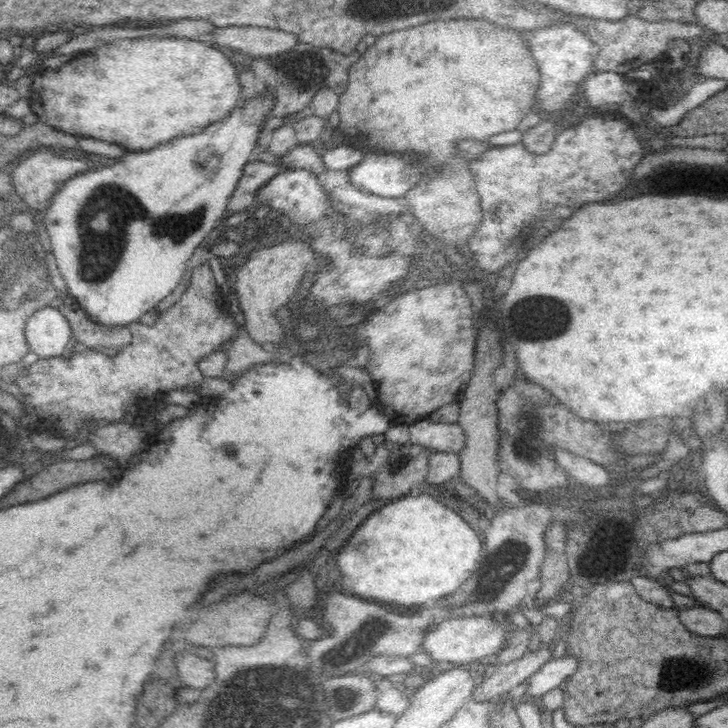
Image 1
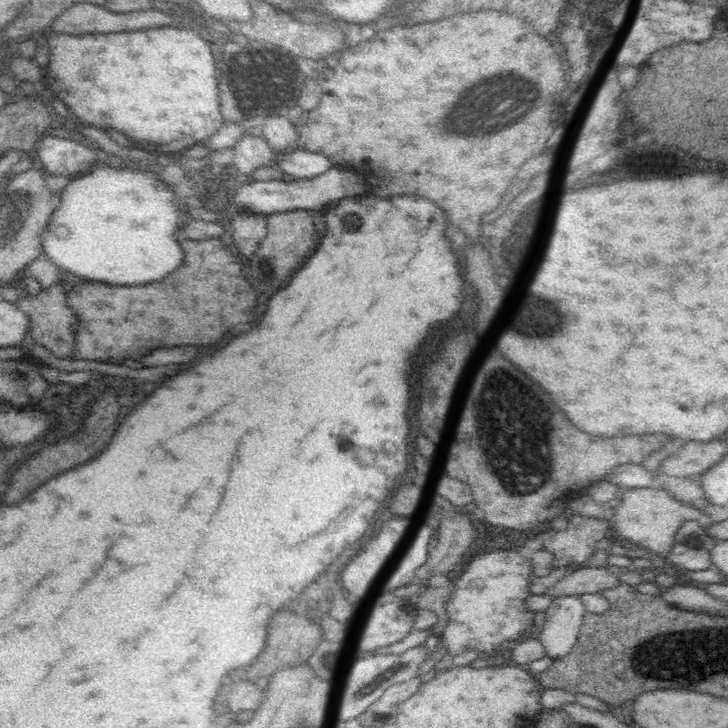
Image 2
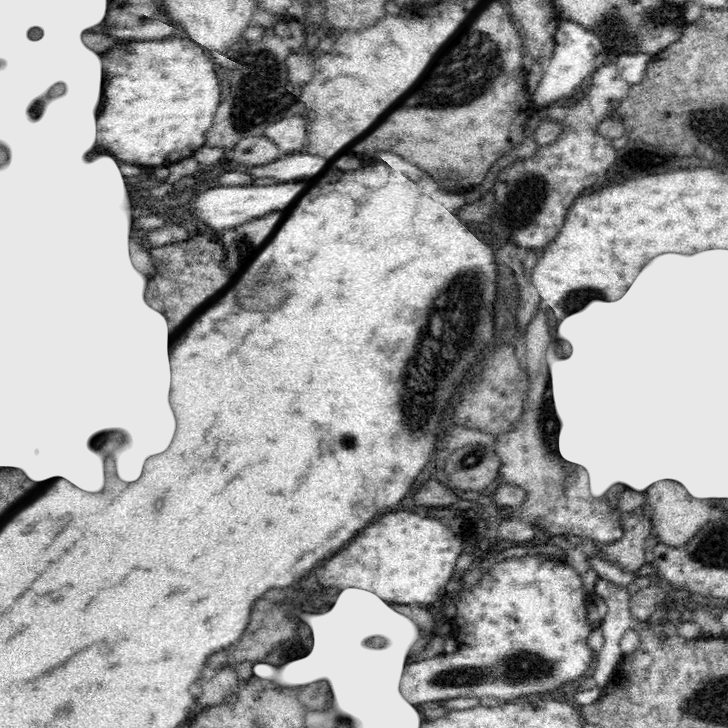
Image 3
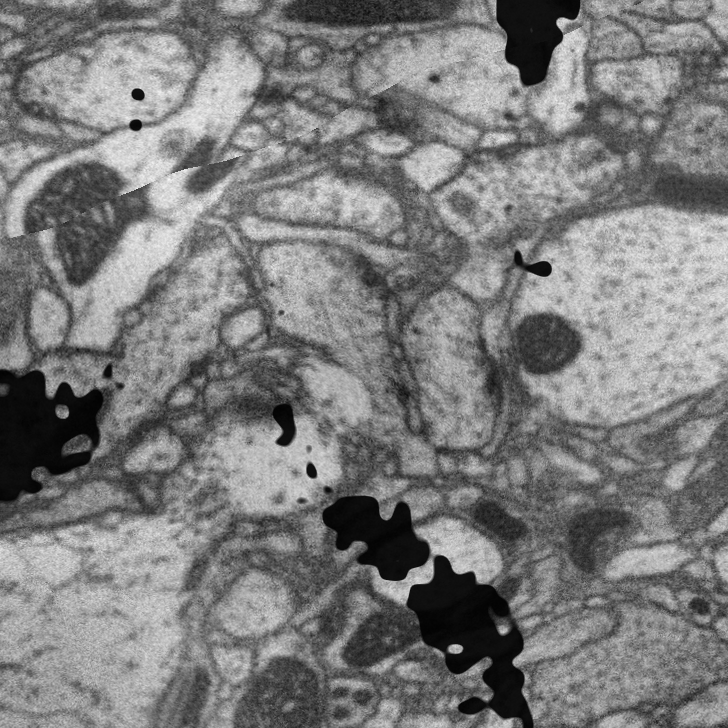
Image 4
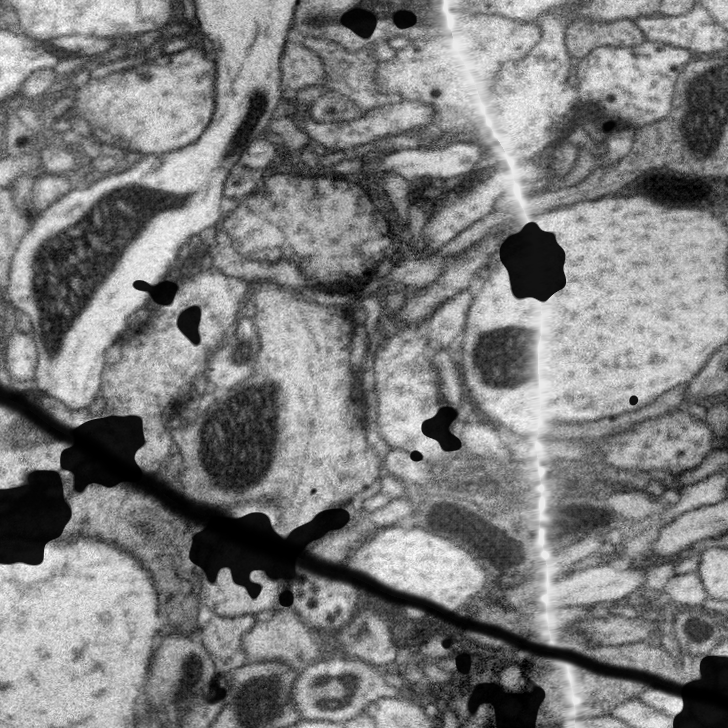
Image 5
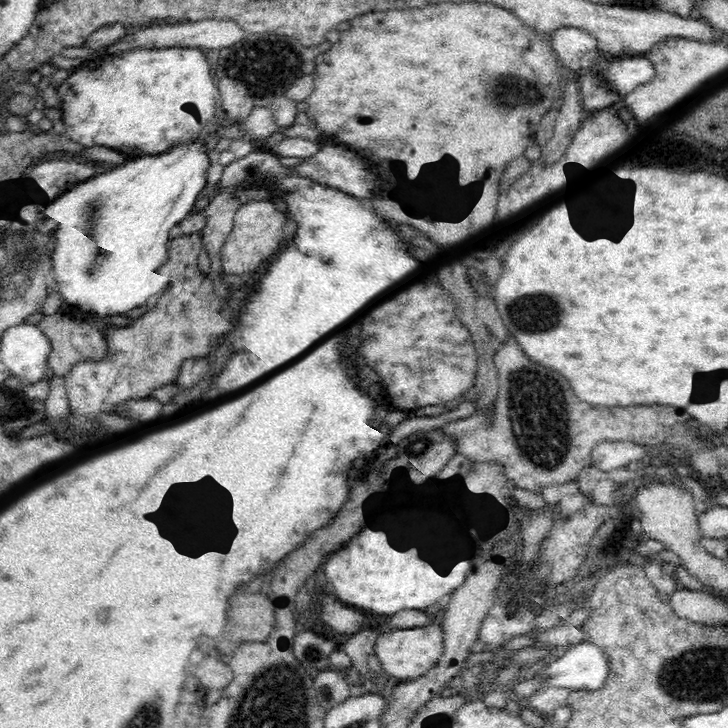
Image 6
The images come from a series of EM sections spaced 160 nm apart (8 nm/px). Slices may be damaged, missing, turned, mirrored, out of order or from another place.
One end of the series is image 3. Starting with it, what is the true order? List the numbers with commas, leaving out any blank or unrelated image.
3, 2, 6, 1, 4, 5

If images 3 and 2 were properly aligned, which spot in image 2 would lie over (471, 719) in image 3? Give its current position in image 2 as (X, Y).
(440, 695)

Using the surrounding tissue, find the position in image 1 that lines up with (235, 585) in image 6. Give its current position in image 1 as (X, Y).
(232, 595)

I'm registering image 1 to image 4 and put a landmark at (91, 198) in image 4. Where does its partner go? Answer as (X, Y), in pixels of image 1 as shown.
(125, 215)

